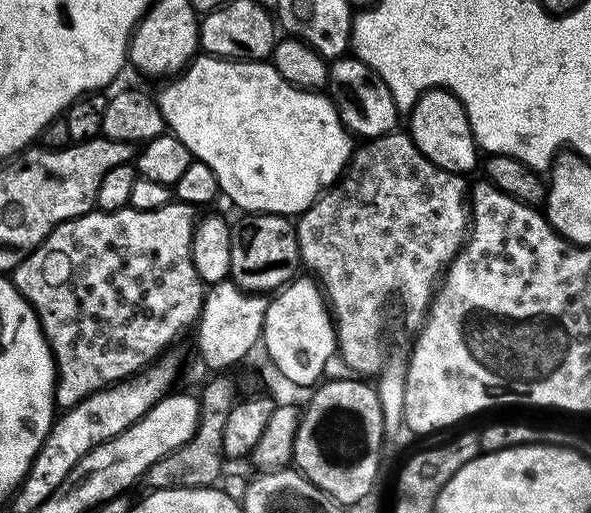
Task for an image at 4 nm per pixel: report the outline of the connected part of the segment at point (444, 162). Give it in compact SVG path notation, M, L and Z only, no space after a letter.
M429 88L416 100L408 114L408 133L422 154L436 166L456 174L469 174L480 162L480 150L470 130L465 108L452 92L444 88Z

